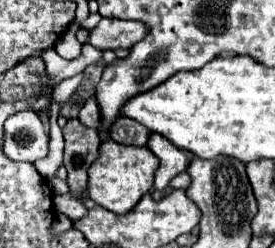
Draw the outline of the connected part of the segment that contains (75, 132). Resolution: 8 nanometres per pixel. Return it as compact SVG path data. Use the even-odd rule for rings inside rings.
M69 119L63 127L65 137L65 167L71 193L81 199L81 191L87 189L87 169L99 155L101 139L95 129L85 127L79 119Z

